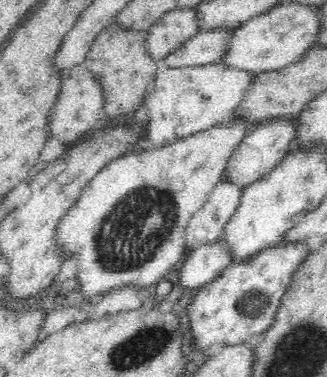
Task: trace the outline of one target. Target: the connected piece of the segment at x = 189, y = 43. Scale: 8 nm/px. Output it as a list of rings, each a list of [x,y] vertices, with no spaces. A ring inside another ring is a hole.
[[[214,29],[198,31],[182,45],[159,61],[160,67],[180,69],[182,67],[202,66],[218,62],[225,52],[227,39],[232,30]]]

